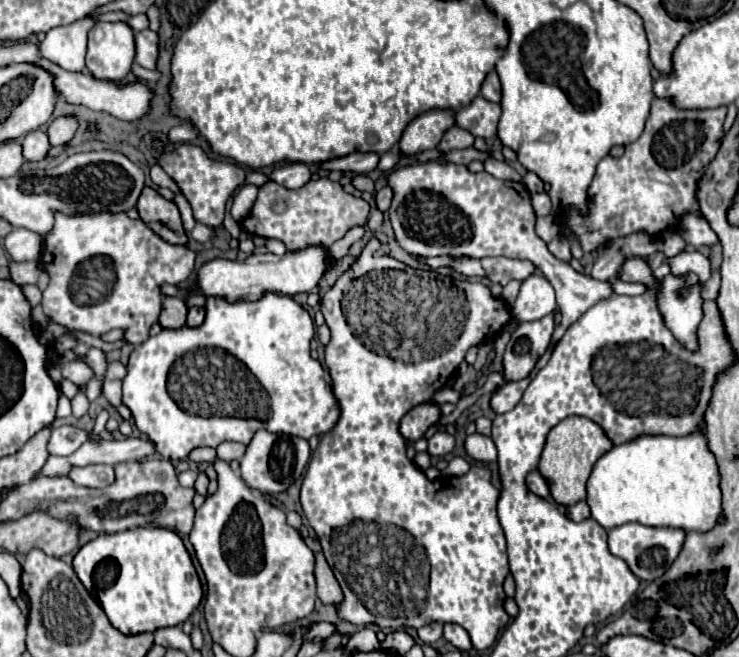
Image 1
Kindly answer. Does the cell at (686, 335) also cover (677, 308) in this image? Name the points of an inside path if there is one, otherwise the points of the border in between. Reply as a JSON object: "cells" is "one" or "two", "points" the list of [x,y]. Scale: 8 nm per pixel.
{"cells":"one","points":[[683,322]]}

